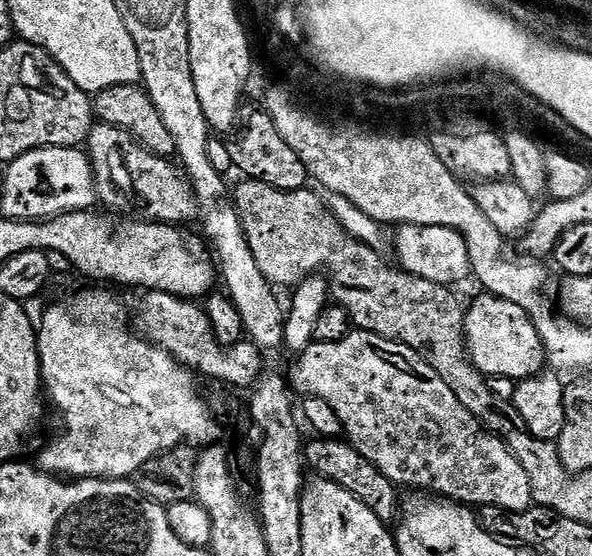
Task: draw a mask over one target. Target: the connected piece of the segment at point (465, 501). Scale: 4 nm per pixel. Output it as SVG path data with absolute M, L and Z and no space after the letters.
M352 330L337 342L311 343L304 352L298 353L296 360L299 361L292 366L291 376L289 372L290 387L303 398L325 398L343 424L347 443L373 462L396 486L423 488L419 490L464 506L497 506L510 512L524 512L532 507L533 486L529 486L525 466L517 462L498 436L488 432L481 421L457 402L457 394L445 386L437 370L409 350L409 346L372 332Z

